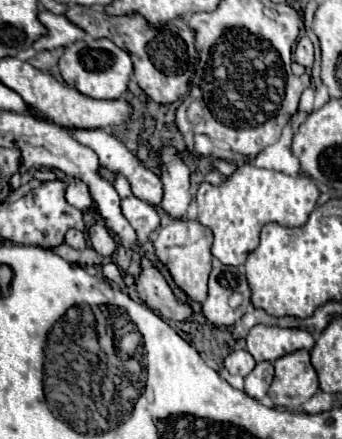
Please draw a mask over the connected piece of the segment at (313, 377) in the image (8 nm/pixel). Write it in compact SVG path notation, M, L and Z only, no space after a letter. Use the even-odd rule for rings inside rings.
M308 350L284 354L274 362L276 374L268 388L268 396L276 406L296 408L308 402L318 390L318 374L310 362Z

